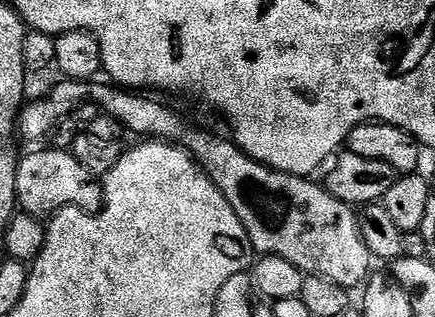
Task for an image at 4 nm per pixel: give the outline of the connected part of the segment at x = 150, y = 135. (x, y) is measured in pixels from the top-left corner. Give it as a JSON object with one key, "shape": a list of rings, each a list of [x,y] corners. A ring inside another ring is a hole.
{"shape":[[[66,78],[60,79],[58,82],[60,84],[53,85],[48,96],[43,96],[40,100],[33,101],[32,104],[30,101],[19,113],[17,132],[22,139],[24,136],[27,140],[43,140],[70,112],[72,115],[81,106],[96,104],[100,113],[117,118],[117,122],[121,122],[130,135],[132,132],[133,135],[139,136],[135,138],[142,138],[147,142],[166,142],[185,148],[195,159],[195,163],[214,182],[217,190],[221,190],[225,202],[229,202],[229,206],[233,206],[233,214],[237,214],[241,226],[245,226],[245,234],[251,240],[252,249],[256,253],[285,258],[285,262],[293,262],[293,266],[300,268],[304,274],[320,276],[348,290],[358,289],[368,279],[369,273],[372,271],[370,268],[371,264],[373,265],[373,257],[359,234],[359,224],[352,205],[343,204],[339,200],[334,200],[332,196],[328,196],[320,185],[318,188],[314,184],[314,179],[290,176],[287,172],[277,172],[273,168],[266,168],[264,164],[259,164],[246,156],[240,150],[239,145],[230,139],[227,139],[228,141],[218,140],[217,137],[210,136],[209,133],[202,132],[199,128],[190,128],[173,109],[159,100],[150,100],[147,97],[150,95],[140,94],[138,91],[128,90],[122,86],[112,86],[110,83],[107,85],[99,84],[100,82]]]}

